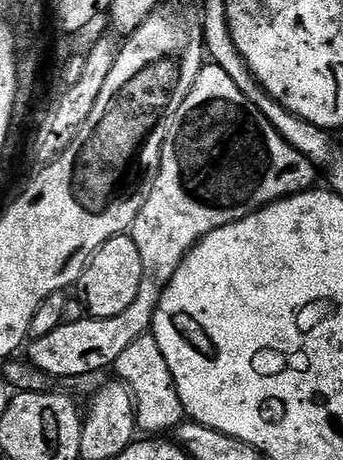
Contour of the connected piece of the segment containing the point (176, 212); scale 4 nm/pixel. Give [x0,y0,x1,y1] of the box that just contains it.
[29,62,319,379]

